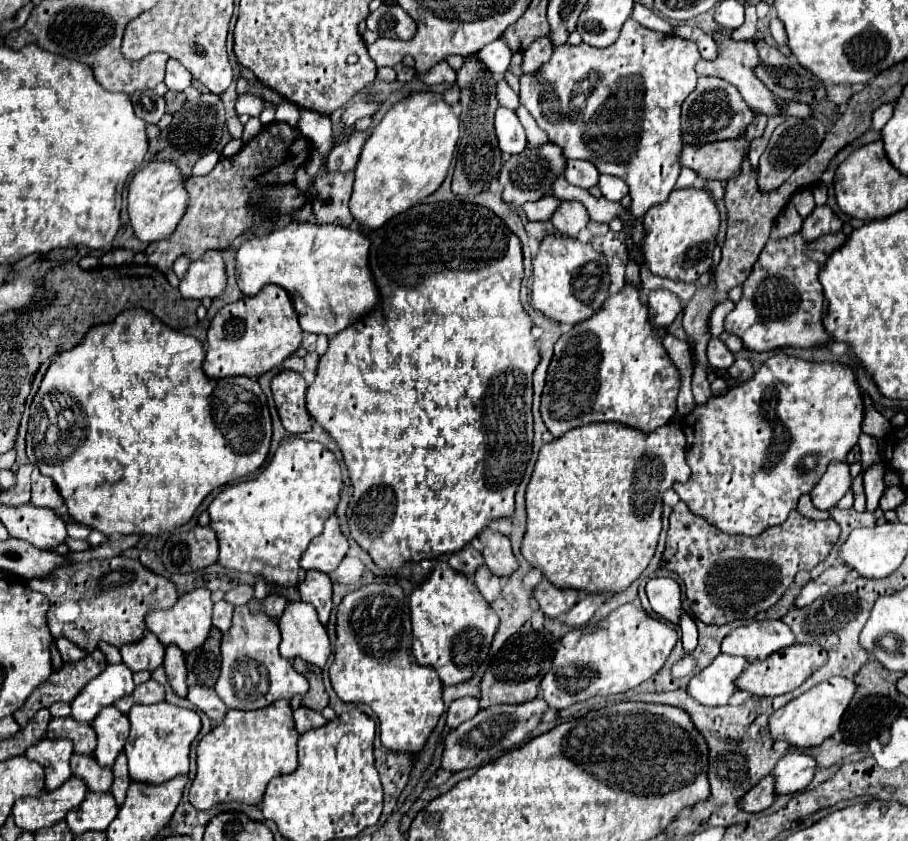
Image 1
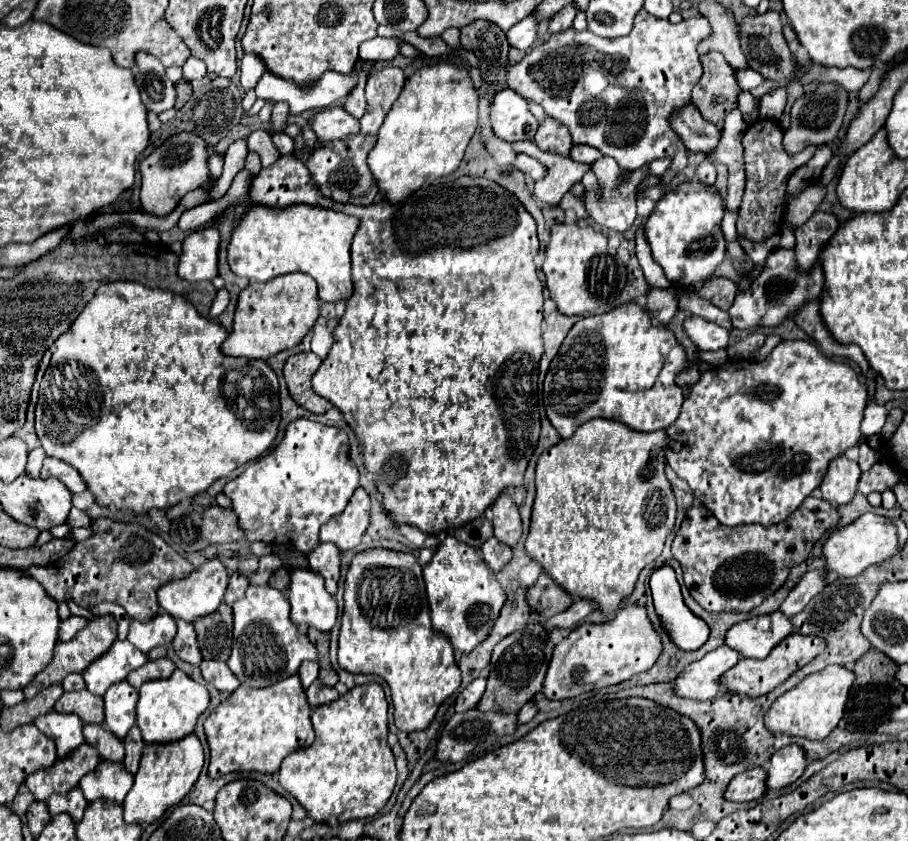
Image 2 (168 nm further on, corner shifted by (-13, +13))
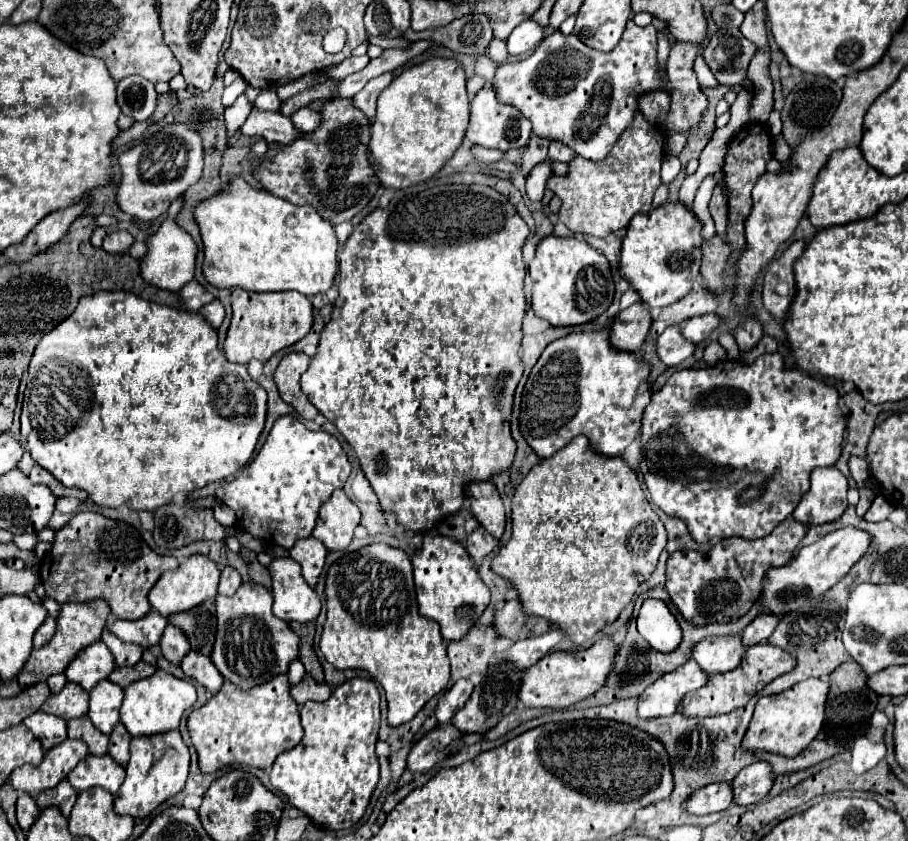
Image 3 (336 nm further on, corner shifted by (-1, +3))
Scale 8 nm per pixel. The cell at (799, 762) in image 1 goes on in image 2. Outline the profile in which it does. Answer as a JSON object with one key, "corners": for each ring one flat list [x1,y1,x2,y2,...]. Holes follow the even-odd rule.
{"corners":[[788,745,776,751,768,765,768,789,782,789,792,785,808,767,808,757,804,757,804,749,798,745]]}

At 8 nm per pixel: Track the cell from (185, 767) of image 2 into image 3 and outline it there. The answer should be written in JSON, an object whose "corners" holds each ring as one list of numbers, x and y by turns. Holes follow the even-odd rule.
{"corners":[[168,731,168,735,152,735,152,739,132,739,126,779,114,797,116,813,148,817,160,803,164,803,184,787,188,765,190,753,180,737,180,731]]}

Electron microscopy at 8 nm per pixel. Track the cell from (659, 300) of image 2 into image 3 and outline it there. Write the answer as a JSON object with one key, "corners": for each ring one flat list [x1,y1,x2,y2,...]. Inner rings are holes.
{"corners":[[634,303,614,317,610,325,610,345,618,351,636,353,640,351,650,325,652,319,648,307,644,307,644,303]]}

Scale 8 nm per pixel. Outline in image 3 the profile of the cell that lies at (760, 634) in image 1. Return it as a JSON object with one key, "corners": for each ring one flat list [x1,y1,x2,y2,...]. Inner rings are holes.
{"corners":[[738,635,728,637,708,637,696,647,692,647,692,659,702,667,706,675,716,675,724,671,732,671,740,665,746,647,740,643]]}

